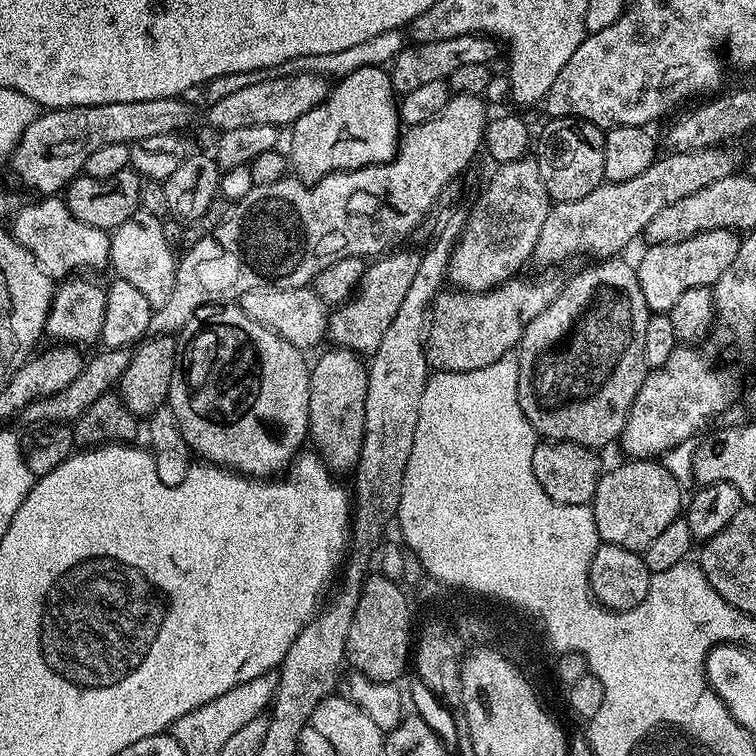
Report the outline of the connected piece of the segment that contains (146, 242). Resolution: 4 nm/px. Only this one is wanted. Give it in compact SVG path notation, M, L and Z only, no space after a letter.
M138 210L122 226L111 229L110 254L108 264L116 271L115 275L121 280L131 282L152 303L153 309L158 310L170 298L174 291L174 278L178 263L177 253L172 253L174 244L166 240L163 233L164 220L143 210Z

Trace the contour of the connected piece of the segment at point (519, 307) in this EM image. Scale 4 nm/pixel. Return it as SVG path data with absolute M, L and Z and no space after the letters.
M548 276L520 279L506 280L486 292L441 291L434 301L426 337L429 369L469 372L490 366L498 362L498 358L509 355L519 345L529 322L554 302L558 291L558 284Z

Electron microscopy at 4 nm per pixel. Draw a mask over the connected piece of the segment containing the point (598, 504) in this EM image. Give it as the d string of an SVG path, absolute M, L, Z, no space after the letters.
M628 458L625 461L625 464L609 472L607 469L601 475L590 507L603 543L643 553L644 548L650 546L650 542L654 542L654 538L658 538L658 534L662 534L662 530L681 515L682 484L663 463L655 459Z

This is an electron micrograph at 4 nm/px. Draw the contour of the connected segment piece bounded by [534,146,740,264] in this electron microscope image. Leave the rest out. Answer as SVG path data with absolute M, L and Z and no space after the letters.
M717 146L694 152L671 151L642 170L638 178L613 184L605 182L583 198L574 198L574 202L553 203L546 214L546 223L542 225L542 234L538 234L535 263L560 264L587 252L596 256L592 258L612 258L623 253L620 251L643 233L658 210L666 210L666 206L678 202L678 198L686 198L686 194L702 190L702 186L710 186L710 182L718 182L718 178L737 175L740 156L730 149Z

